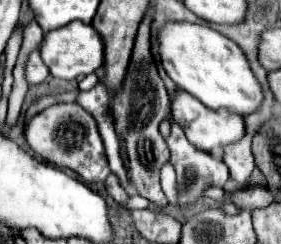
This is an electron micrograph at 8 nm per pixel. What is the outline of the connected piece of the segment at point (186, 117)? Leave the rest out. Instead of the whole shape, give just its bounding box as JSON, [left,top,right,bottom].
[171,92,245,152]

